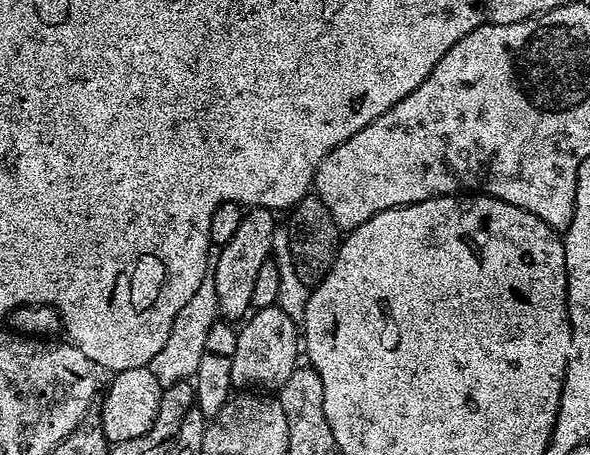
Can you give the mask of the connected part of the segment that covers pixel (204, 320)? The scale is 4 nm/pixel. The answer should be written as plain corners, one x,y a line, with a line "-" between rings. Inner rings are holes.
212,249
206,256
206,271
200,287
196,289
196,294
188,299
188,303
180,309
172,323
172,331
168,331
168,340
164,342
164,347
160,347
158,354
149,363
148,367
152,371
152,375
156,375
156,379
163,387
172,383
190,381
194,377
201,355
204,353
208,331
212,329
214,323
219,322
219,299
216,296
215,285
215,267
218,262
218,252

